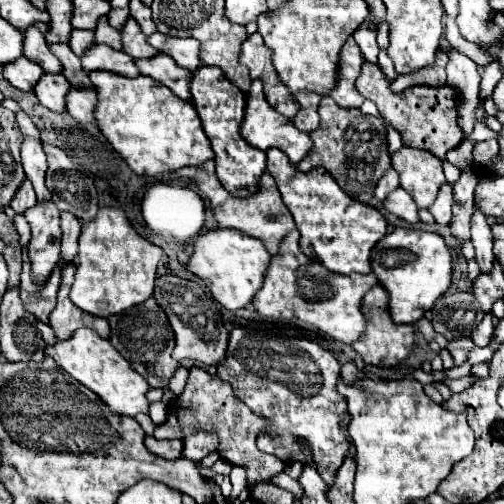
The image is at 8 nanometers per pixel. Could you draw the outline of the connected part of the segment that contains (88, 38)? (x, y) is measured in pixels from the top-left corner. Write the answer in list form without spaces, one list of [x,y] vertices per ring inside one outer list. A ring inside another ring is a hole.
[[[72,30],[68,46],[74,50],[76,56],[82,56],[82,52],[94,44],[94,30]]]

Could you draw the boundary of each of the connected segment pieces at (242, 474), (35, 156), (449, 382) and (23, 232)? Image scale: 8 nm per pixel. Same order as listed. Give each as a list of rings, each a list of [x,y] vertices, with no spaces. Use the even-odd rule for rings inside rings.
[[[234,466],[232,468],[232,474],[230,474],[230,480],[232,480],[232,493],[228,499],[233,501],[246,488],[246,470],[240,468],[240,466]]]
[[[26,138],[22,144],[22,166],[26,172],[26,178],[32,182],[34,192],[38,196],[38,202],[48,202],[50,192],[44,184],[46,174],[46,154],[42,150],[42,142],[36,138]]]
[[[464,376],[464,378],[459,379],[446,378],[442,382],[450,388],[453,394],[458,394],[469,388],[474,382],[474,378],[472,376]]]
[[[16,216],[14,218],[14,226],[16,226],[18,236],[20,236],[20,246],[26,248],[28,246],[28,240],[30,240],[30,226],[28,226],[26,218],[24,216]]]

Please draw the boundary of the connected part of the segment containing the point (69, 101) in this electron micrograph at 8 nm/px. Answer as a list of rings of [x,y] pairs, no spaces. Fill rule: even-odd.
[[[72,88],[66,96],[66,112],[78,122],[94,122],[94,104],[96,92],[92,88]]]

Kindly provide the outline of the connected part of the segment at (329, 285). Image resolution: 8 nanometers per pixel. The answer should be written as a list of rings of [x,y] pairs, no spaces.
[[[290,230],[282,240],[278,254],[272,256],[264,274],[264,284],[252,300],[256,312],[266,318],[298,318],[326,332],[336,342],[352,344],[366,330],[366,318],[360,312],[360,300],[370,286],[378,284],[376,276],[372,272],[350,276],[328,272],[322,268],[322,264],[302,254],[298,238],[300,232]]]

